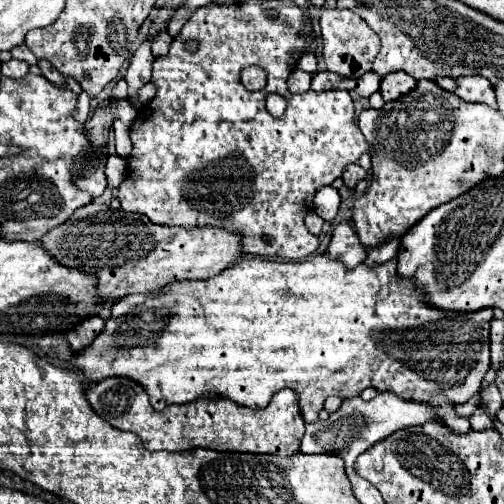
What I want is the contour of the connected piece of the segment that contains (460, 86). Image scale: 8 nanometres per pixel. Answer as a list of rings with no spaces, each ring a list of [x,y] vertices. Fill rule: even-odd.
[[[456,77],[456,95],[470,103],[486,103],[496,107],[492,83],[486,77]]]

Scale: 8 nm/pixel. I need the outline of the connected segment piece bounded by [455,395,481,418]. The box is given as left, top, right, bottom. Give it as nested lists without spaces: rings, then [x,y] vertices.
[[[480,395],[473,397],[471,400],[469,400],[467,403],[463,405],[456,405],[455,410],[456,413],[465,418],[469,418],[473,412],[476,410],[477,406],[479,405],[481,400]]]

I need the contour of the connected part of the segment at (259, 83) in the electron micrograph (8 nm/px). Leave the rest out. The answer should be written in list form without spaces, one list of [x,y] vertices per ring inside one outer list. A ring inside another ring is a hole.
[[[246,67],[242,71],[242,83],[248,89],[262,89],[264,87],[264,71],[260,67]]]

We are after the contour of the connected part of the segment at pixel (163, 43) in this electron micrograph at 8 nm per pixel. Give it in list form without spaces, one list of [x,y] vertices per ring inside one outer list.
[[[160,31],[160,33],[152,39],[152,53],[154,53],[154,57],[166,55],[168,49],[170,49],[170,43],[172,43],[172,37],[170,37],[166,31]]]

